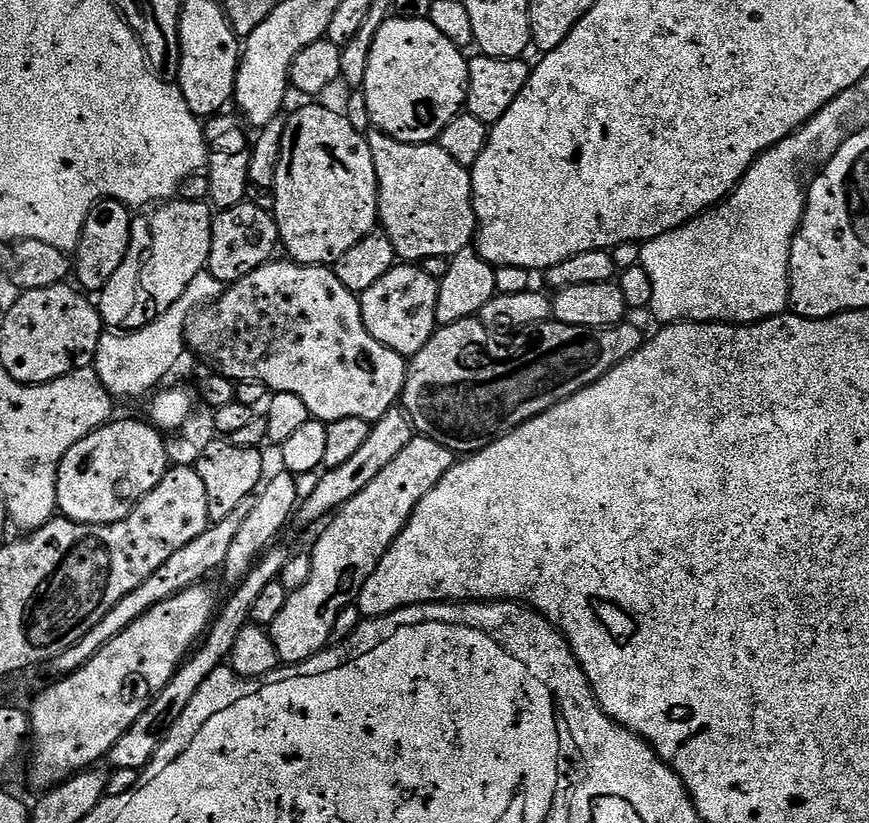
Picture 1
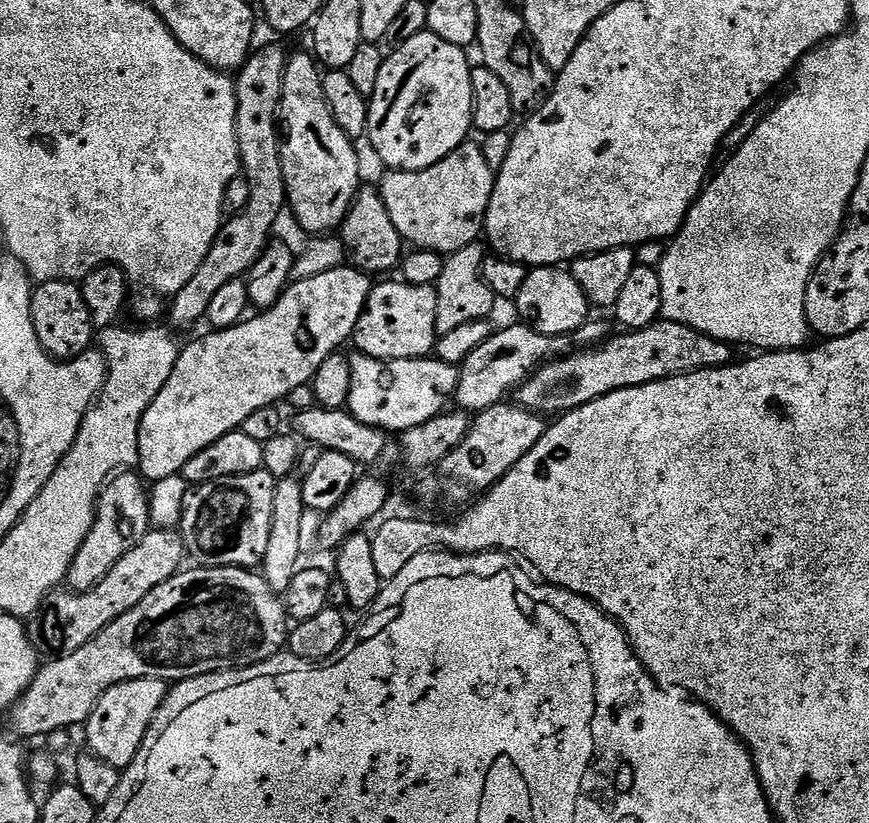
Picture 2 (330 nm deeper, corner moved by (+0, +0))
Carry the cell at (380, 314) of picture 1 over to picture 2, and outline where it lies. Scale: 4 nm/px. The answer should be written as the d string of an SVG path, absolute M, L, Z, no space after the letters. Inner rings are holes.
M396 280L389 284L377 283L368 296L364 313L358 318L354 333L355 351L359 355L375 360L419 360L435 349L438 339L438 298L435 287L405 284Z

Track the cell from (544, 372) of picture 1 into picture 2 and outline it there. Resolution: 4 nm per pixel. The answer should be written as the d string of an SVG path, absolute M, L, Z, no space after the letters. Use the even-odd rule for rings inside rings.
M661 318L650 326L628 330L620 335L624 336L613 335L595 346L576 350L580 352L572 350L541 364L516 389L515 403L527 412L538 412L545 418L552 418L586 406L611 392L665 380L667 376L725 368L734 360L733 345L673 320Z

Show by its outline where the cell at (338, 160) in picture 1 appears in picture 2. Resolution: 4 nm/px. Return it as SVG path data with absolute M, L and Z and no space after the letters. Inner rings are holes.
M311 51L291 53L288 64L284 67L284 81L280 95L278 113L278 132L280 141L280 165L284 175L284 185L288 191L287 207L292 208L296 220L310 234L328 234L339 229L346 214L352 209L356 193L362 187L360 181L360 156L356 153L353 137L340 129L334 122L334 114L326 102L324 78L321 65Z

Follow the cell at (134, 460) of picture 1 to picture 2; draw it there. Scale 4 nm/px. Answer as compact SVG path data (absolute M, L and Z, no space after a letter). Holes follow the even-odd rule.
M124 470L113 475L100 489L100 498L96 501L96 521L92 523L90 534L86 542L82 542L68 571L66 584L71 591L89 592L94 586L98 586L102 578L106 578L106 574L114 570L116 563L130 554L130 550L134 550L138 542L142 542L142 538L150 530L149 495L145 481L136 470Z

